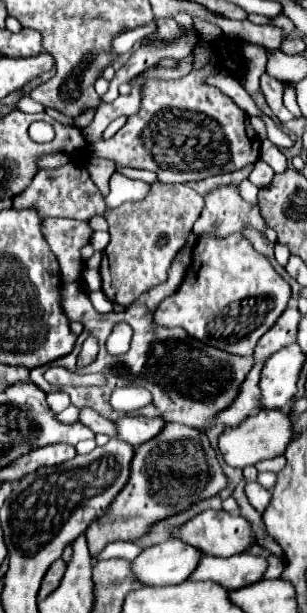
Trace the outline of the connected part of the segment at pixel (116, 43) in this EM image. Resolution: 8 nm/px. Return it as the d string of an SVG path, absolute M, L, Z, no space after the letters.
M155 21L150 24L128 31L113 40L111 50L115 54L124 54L132 50L133 45L140 39L154 33L157 30Z

